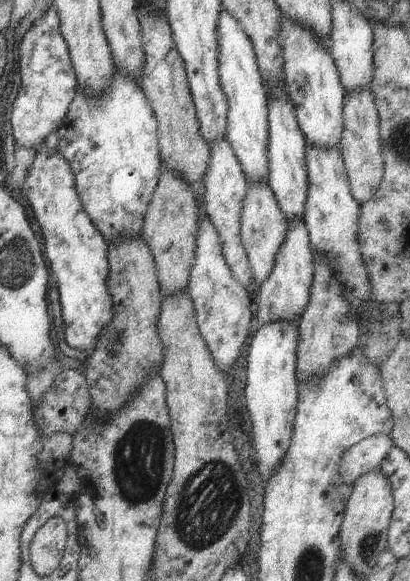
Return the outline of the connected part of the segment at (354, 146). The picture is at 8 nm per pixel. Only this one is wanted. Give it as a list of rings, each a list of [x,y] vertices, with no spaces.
[[[367,90],[347,92],[342,109],[342,132],[338,147],[344,163],[353,199],[362,204],[371,199],[382,180],[384,163],[380,152],[378,115],[372,93]]]

